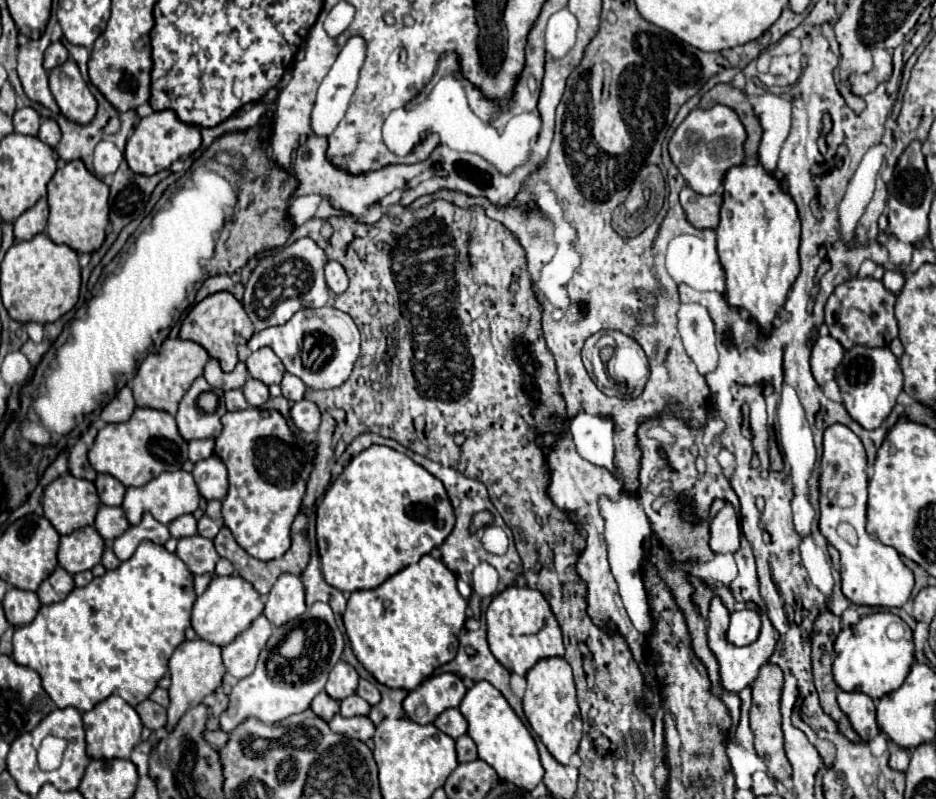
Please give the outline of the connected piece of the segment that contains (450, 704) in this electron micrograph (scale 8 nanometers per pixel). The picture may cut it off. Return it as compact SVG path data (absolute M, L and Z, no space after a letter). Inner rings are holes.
M434 674L404 698L404 712L418 724L434 722L444 710L456 708L464 698L466 688L456 674Z

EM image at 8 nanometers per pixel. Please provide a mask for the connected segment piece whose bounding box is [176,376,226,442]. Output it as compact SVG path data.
M200 376L192 388L186 392L186 396L180 402L178 414L176 414L176 422L180 428L180 434L184 440L206 440L206 438L218 438L222 432L222 422L220 416L226 414L226 406L224 406L224 398L222 398L222 390L214 390L214 394L218 396L218 408L212 414L206 414L204 410L198 408L198 396L202 392L212 390L212 386Z

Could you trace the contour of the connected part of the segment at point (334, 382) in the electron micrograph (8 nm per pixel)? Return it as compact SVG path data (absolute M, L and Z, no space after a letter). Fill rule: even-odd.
M308 308L294 314L292 320L288 320L284 326L256 332L248 342L250 350L264 346L272 348L286 370L298 376L308 388L332 390L348 380L360 356L360 332L346 312L340 312L336 308Z

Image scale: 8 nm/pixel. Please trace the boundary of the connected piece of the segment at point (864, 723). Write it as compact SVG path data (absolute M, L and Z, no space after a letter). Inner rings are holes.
M838 692L838 704L840 710L848 716L852 728L856 734L864 740L870 742L880 734L880 728L876 724L876 706L874 700L866 694L860 692Z

